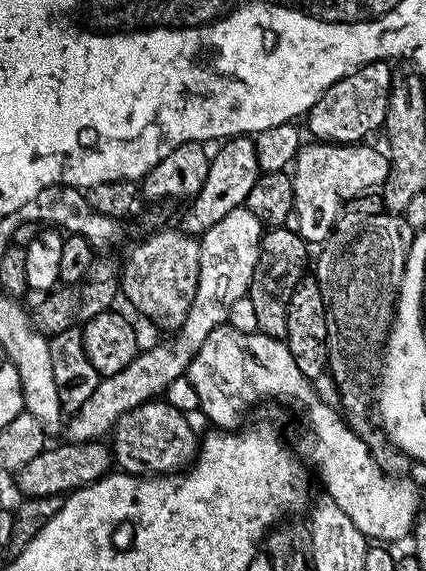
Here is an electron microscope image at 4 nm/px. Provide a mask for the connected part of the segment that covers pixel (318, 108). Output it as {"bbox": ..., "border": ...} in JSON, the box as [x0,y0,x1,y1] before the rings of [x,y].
{"bbox":[304,61,391,145],"border":[[[373,61],[372,63],[368,63],[364,67],[360,67],[356,71],[352,71],[348,75],[344,75],[343,77],[340,78],[339,81],[336,83],[332,83],[332,87],[328,87],[328,91],[324,91],[324,95],[320,95],[320,99],[316,99],[316,103],[310,108],[308,116],[305,118],[304,125],[305,128],[308,130],[310,128],[310,133],[312,136],[311,138],[317,139],[319,142],[322,143],[333,143],[335,145],[353,145],[355,143],[362,143],[367,140],[366,137],[369,135],[369,133],[374,133],[383,128],[386,123],[386,112],[388,111],[388,95],[390,94],[390,71],[391,71],[391,66],[387,64],[386,61]]]}

